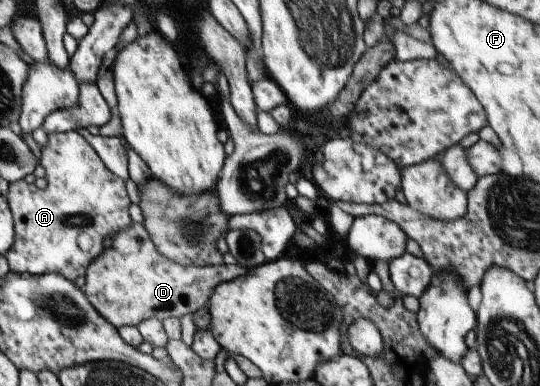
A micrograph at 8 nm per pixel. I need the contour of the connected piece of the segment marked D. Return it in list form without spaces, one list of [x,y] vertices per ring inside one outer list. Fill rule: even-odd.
[[[133,222],[113,237],[111,247],[104,250],[88,265],[85,293],[91,305],[116,328],[138,326],[142,321],[182,318],[209,305],[216,285],[246,274],[240,264],[218,266],[184,266],[165,257],[151,241],[145,226]]]

